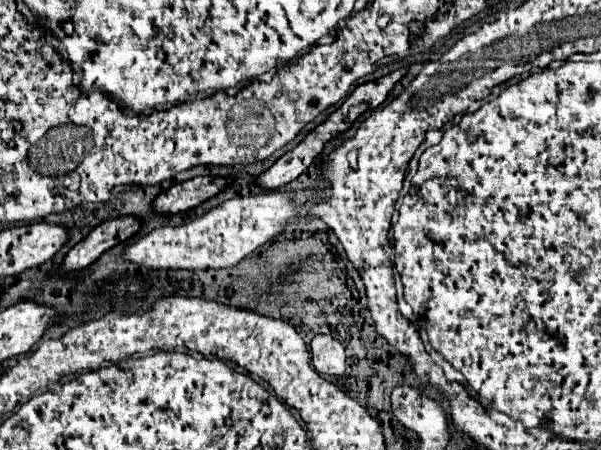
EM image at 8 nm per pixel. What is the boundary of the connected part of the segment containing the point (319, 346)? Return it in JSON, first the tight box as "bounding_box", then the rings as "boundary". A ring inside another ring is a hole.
{"bounding_box":[311,336,345,376],"boundary":[[[315,336],[311,340],[311,356],[319,374],[341,376],[345,372],[345,348],[333,336]]]}

